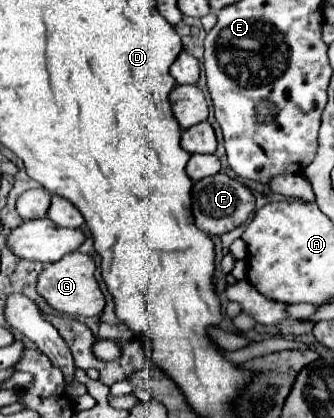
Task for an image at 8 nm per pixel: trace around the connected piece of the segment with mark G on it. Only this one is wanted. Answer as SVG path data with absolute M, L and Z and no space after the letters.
M73 252L63 256L59 262L47 264L47 270L39 274L37 288L39 294L57 310L67 316L97 316L105 308L105 296L99 290L99 284L95 280L95 262L91 256Z

